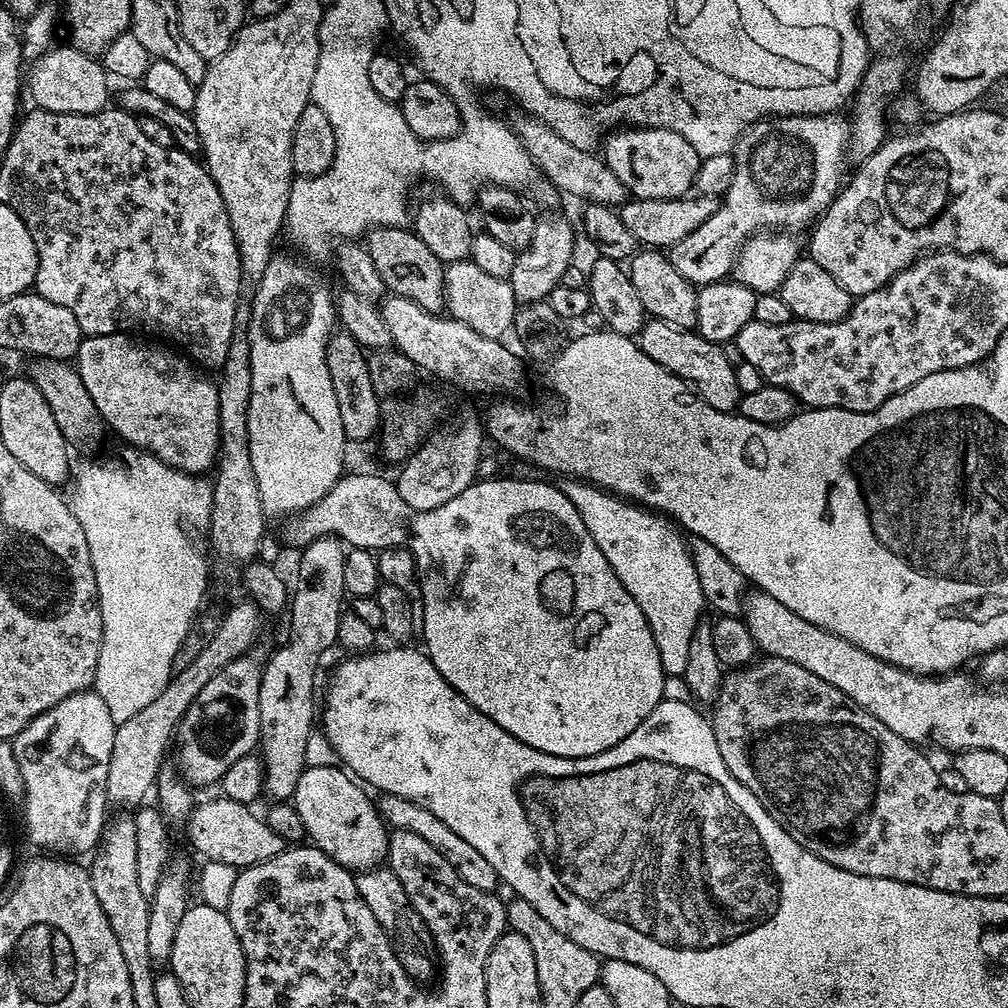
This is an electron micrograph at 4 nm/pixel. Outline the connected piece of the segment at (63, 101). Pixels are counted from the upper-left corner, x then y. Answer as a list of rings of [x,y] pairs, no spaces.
[[[54,46],[46,54],[31,61],[26,72],[26,92],[32,95],[32,104],[47,112],[58,114],[94,114],[109,107],[108,83],[110,77],[103,63],[95,55],[81,48]]]

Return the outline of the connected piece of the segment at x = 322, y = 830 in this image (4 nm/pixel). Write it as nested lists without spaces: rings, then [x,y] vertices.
[[[316,764],[313,766],[305,767],[304,772],[298,778],[298,786],[294,790],[294,794],[290,798],[290,803],[298,810],[298,815],[302,818],[302,826],[306,833],[307,839],[311,841],[313,845],[317,848],[321,848],[324,853],[331,858],[336,864],[341,864],[342,867],[349,870],[363,870],[365,868],[377,867],[387,857],[388,855],[388,838],[390,835],[389,829],[386,827],[384,819],[380,817],[379,807],[367,796],[369,793],[365,791],[363,787],[343,767],[335,766],[336,768],[331,768],[328,764]]]

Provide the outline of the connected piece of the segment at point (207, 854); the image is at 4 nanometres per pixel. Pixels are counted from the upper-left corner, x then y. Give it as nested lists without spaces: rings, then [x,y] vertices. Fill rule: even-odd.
[[[223,794],[217,797],[217,800],[208,800],[205,804],[197,803],[186,821],[188,840],[194,851],[204,855],[205,861],[222,862],[239,870],[266,862],[284,852],[284,839],[274,834],[274,830],[270,830],[268,823],[259,815],[255,816],[249,805],[234,802]]]

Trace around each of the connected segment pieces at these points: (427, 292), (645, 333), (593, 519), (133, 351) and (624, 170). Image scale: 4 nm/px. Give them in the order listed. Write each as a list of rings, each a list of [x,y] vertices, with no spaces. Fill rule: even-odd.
[[[407,227],[373,228],[367,233],[366,247],[385,289],[391,295],[410,298],[410,302],[418,302],[418,306],[428,312],[439,313],[445,307],[445,265],[434,258],[434,254],[426,247],[426,242],[422,242],[422,238],[418,238],[415,232]]]
[[[651,318],[645,319],[638,333],[638,343],[647,356],[654,358],[658,366],[681,376],[700,399],[705,400],[714,410],[732,412],[740,403],[742,387],[728,356],[721,345],[702,338],[699,332],[687,328],[675,328],[670,322]]]
[[[564,478],[558,486],[562,494],[574,502],[574,510],[578,510],[578,518],[586,522],[590,538],[598,542],[598,550],[606,554],[606,562],[610,562],[622,586],[630,590],[630,598],[634,598],[642,614],[646,614],[646,622],[654,634],[654,646],[658,646],[658,658],[662,658],[664,675],[683,676],[690,638],[694,638],[694,630],[702,622],[700,615],[706,612],[706,605],[698,583],[698,570],[694,570],[688,540],[681,529],[663,515],[594,484]]]
[[[124,334],[84,336],[81,339],[74,357],[74,367],[82,382],[86,382],[86,390],[90,390],[90,398],[94,398],[98,414],[111,431],[113,428],[125,440],[125,445],[141,452],[150,452],[163,464],[183,472],[207,473],[207,468],[209,471],[215,465],[220,450],[217,385],[213,381],[211,384],[202,373],[195,372],[200,370],[193,367],[179,351],[168,346],[155,348],[152,344],[131,344],[128,340],[131,339]]]
[[[628,126],[607,133],[602,141],[603,148],[602,159],[606,166],[614,170],[614,178],[618,178],[635,199],[678,198],[693,191],[702,158],[698,150],[674,130]]]

